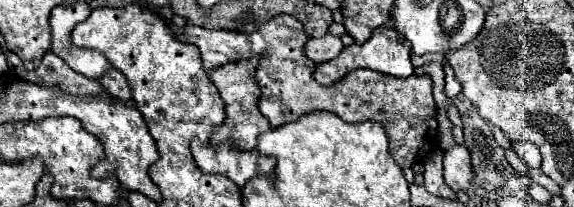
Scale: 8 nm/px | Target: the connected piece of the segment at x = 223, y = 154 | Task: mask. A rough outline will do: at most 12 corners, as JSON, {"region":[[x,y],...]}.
{"region":[[193,140],[191,154],[205,174],[223,174],[243,188],[271,176],[275,160]]}

